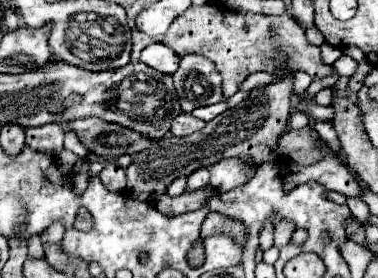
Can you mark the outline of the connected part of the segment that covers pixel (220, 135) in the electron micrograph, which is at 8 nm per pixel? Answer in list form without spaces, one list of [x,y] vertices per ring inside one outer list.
[[[286,62],[272,72],[276,82],[256,86],[250,90],[250,96],[244,98],[238,106],[226,110],[226,114],[220,114],[218,118],[210,120],[202,132],[194,132],[190,136],[166,136],[160,138],[154,146],[148,150],[134,154],[132,164],[126,170],[128,186],[126,190],[130,194],[136,194],[140,200],[156,200],[156,196],[164,194],[166,188],[170,186],[172,180],[178,176],[188,176],[196,168],[202,166],[212,166],[214,162],[222,158],[244,158],[244,160],[254,160],[256,164],[266,162],[266,160],[278,160],[274,154],[278,148],[278,136],[288,130],[288,116],[290,116],[290,96],[292,96],[292,84],[294,76],[286,68]]]

